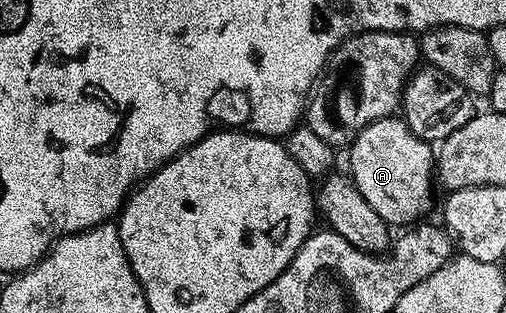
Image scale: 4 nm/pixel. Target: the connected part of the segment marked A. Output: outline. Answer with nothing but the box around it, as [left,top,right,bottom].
[350,114,437,226]

